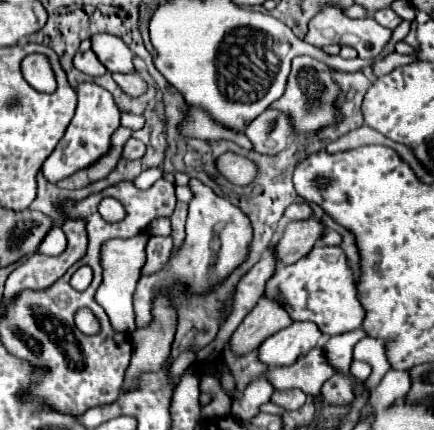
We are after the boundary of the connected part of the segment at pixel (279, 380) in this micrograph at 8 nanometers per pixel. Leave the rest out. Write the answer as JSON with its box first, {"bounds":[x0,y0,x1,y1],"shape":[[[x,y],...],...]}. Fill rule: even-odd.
{"bounds":[268,346,336,396],"shape":[[[322,346],[312,348],[308,354],[300,356],[292,366],[270,368],[268,380],[276,390],[292,390],[300,388],[302,392],[316,396],[320,394],[322,384],[332,378],[336,368],[324,356]]]}

